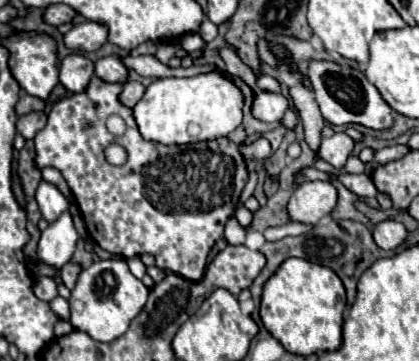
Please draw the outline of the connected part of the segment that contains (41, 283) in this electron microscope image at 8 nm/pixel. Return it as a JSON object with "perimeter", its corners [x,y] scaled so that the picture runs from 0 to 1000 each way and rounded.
{"perimeter":[[[95,767],[81,784],[79,809],[88,825],[119,837],[138,817],[136,784],[122,767]]]}

